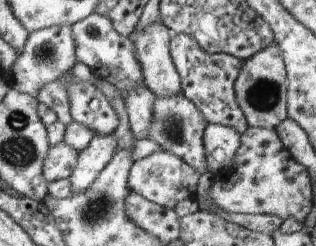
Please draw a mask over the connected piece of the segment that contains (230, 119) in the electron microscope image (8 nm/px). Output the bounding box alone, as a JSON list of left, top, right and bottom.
[169,33,249,134]

